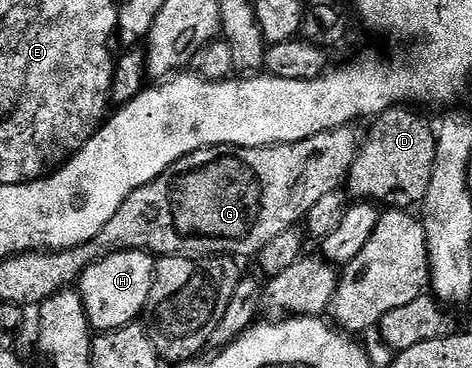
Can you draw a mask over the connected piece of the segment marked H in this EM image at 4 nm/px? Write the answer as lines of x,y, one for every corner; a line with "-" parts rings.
113,252
87,266
79,281
79,291
94,333
122,328
134,323
144,313
153,285
154,267
154,257
147,252

